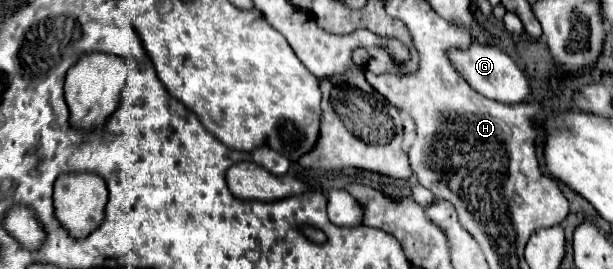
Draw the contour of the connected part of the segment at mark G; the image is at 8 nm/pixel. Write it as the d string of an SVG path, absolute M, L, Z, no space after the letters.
M472 42L470 48L466 50L452 48L448 52L448 60L460 72L460 76L464 76L464 80L468 80L468 84L480 94L484 94L486 98L492 98L504 104L516 104L516 102L524 102L530 96L530 82L524 76L524 72L516 66L516 62L510 56L506 56L496 46Z

